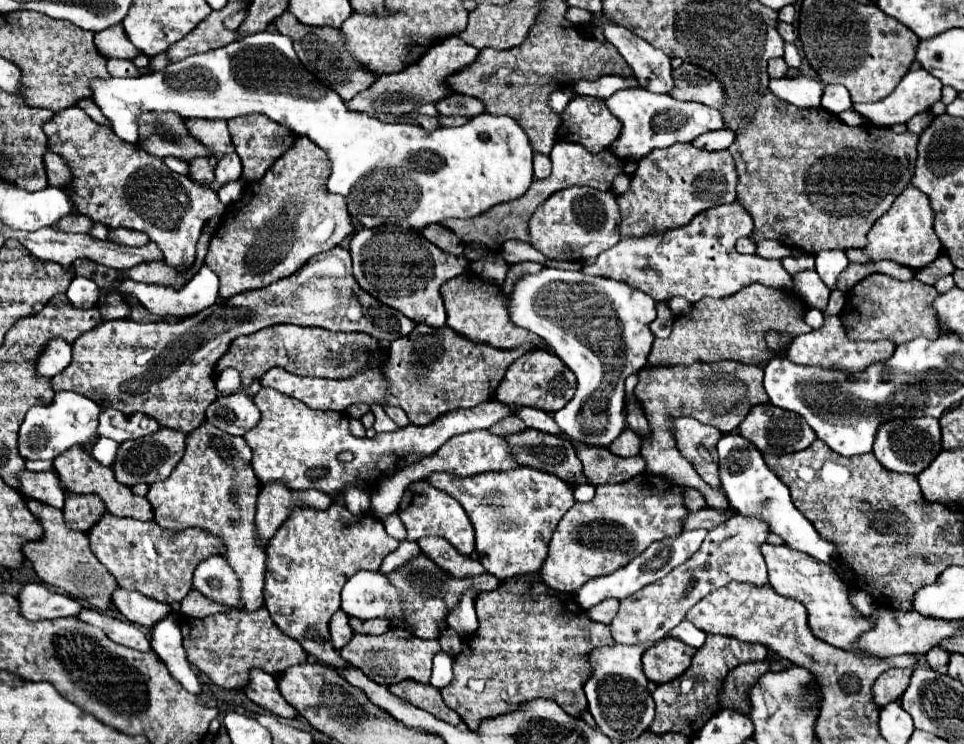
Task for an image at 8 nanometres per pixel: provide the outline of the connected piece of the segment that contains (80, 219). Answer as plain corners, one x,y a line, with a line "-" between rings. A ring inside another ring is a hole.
70,214
66,218
60,218
56,224
52,224
54,228
58,230
66,230
66,232
80,232
80,234
86,234
90,228
92,228
92,220
82,216
82,214

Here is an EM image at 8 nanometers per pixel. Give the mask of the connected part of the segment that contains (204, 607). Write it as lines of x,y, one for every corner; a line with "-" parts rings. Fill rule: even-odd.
190,590
190,594
182,600
182,614
184,616
192,616
192,618
206,618
210,614
218,614
218,612
226,612
230,608
222,606
222,604
216,604
212,600
208,600
206,596
202,596
200,592
196,590

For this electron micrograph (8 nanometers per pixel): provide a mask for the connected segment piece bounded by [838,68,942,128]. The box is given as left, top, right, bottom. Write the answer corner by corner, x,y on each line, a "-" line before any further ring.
918,68
918,70
910,70
910,72
902,78
902,82
896,86
896,90
894,90
890,96
886,96
884,100
878,100
878,102
874,102
874,104
860,104
860,108
856,108
858,112
856,112
854,108
850,108
850,110
838,114
838,118
840,118
844,124
848,124
848,126
866,124
868,118
870,118
872,124
890,128
890,126
894,126
894,124
906,124
912,116
930,110
930,106
932,106
934,102
938,102
940,96
942,96
942,82
940,82
938,78
934,78
930,72

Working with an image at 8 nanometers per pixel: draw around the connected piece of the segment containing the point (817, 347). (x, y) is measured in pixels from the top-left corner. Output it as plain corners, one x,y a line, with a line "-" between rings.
824,316
824,326
820,330
812,330
810,334
802,334
792,340
792,344
786,352
786,358
796,364
822,366
822,368
844,368
850,374
856,374
872,362
880,362
884,358
890,358
892,352
894,352
894,344
890,340
878,340
878,342
852,342
852,340
848,340
840,316

